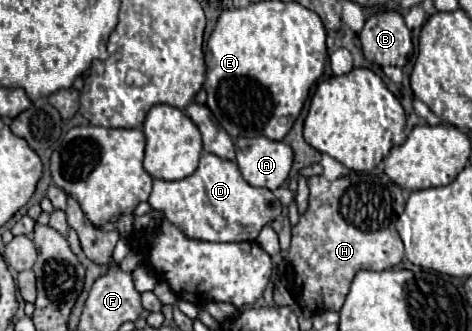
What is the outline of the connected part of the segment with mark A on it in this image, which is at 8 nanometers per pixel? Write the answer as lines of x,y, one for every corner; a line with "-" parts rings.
264,136
238,138
236,162
250,186
276,190
290,174
294,150
286,142
276,142

